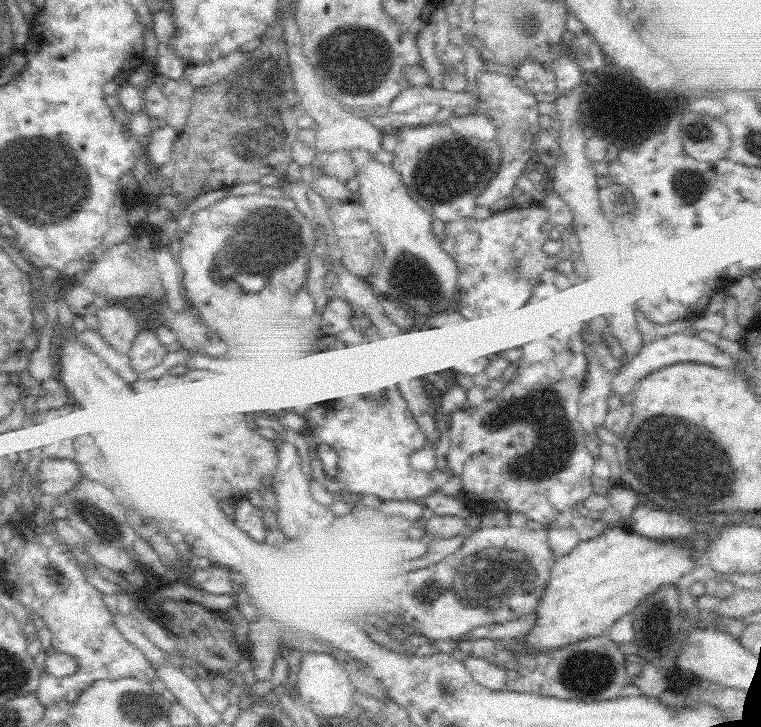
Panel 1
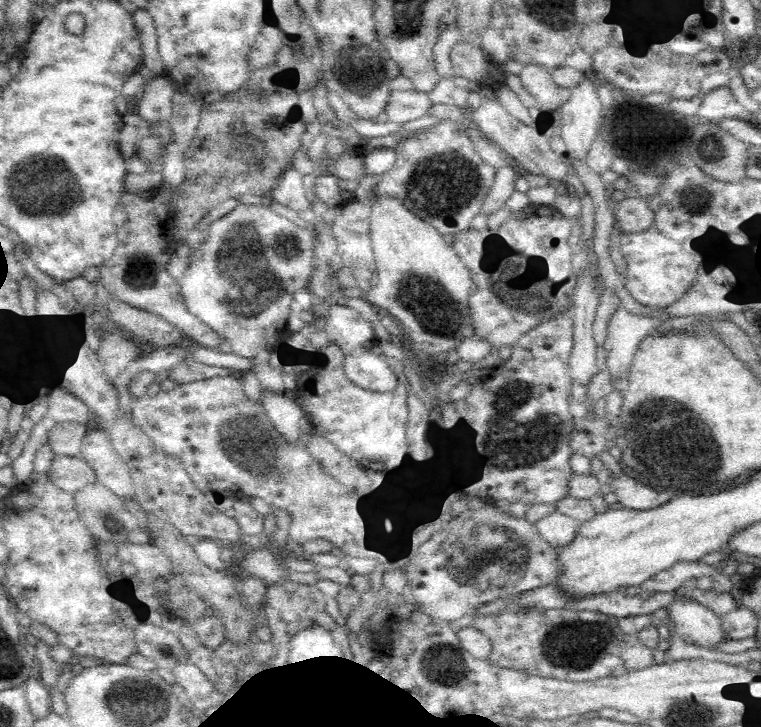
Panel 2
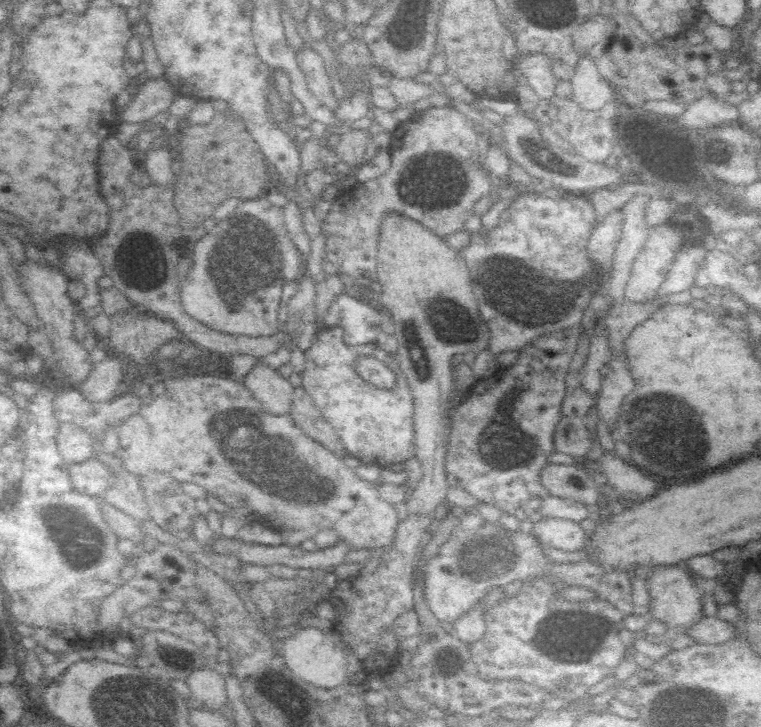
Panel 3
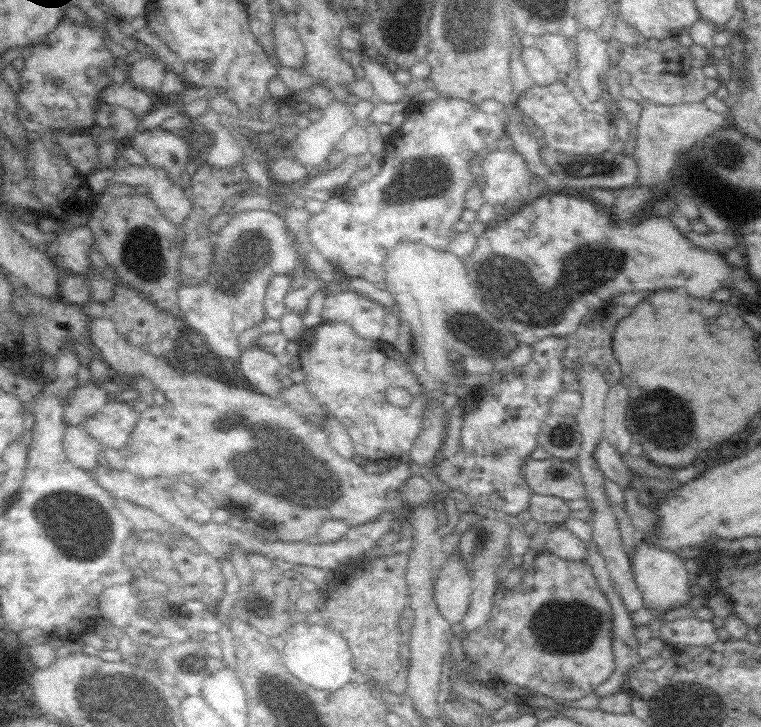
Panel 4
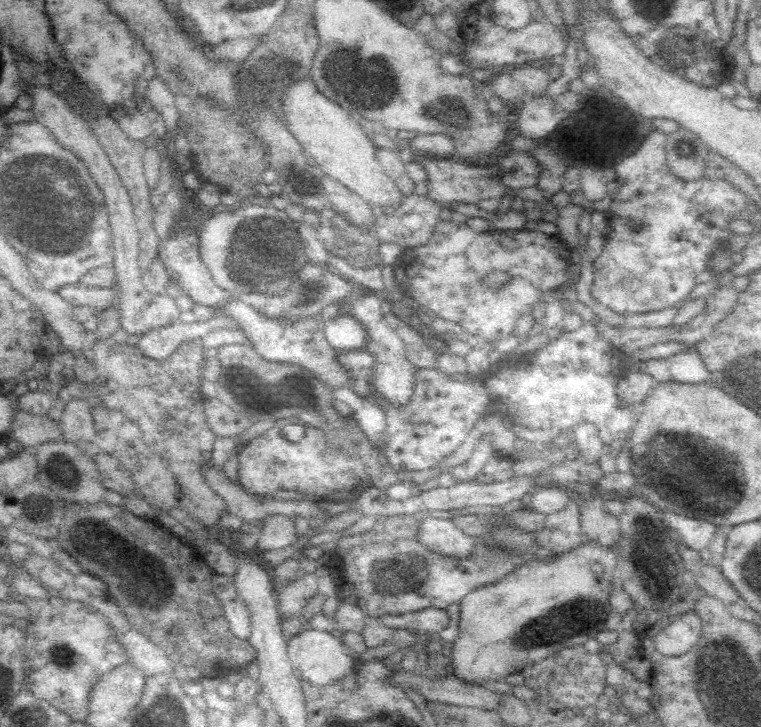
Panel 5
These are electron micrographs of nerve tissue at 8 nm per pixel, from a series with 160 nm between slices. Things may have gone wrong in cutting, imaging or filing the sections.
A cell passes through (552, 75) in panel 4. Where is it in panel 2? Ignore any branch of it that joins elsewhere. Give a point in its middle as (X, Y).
(538, 81)

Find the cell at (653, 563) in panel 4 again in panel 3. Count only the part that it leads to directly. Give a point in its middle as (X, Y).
(676, 601)

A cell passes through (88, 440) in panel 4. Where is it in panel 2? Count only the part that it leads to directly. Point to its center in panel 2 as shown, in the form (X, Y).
(66, 439)

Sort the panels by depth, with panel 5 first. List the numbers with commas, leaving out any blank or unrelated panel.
5, 1, 2, 3, 4

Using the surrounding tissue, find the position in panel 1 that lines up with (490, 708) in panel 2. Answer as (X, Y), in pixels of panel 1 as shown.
(496, 726)

